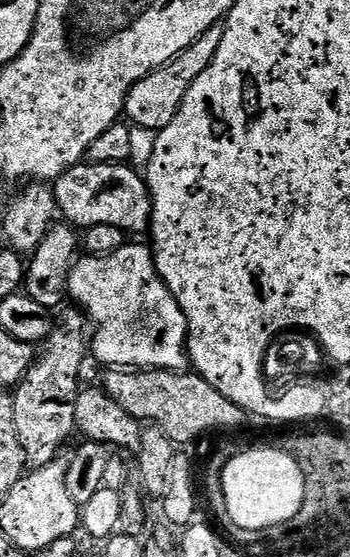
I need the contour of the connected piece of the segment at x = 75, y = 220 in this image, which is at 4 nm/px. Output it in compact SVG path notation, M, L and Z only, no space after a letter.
M83 161L54 179L52 189L59 215L75 228L112 224L130 236L147 233L152 212L150 189L146 187L145 177L129 164L92 164Z

